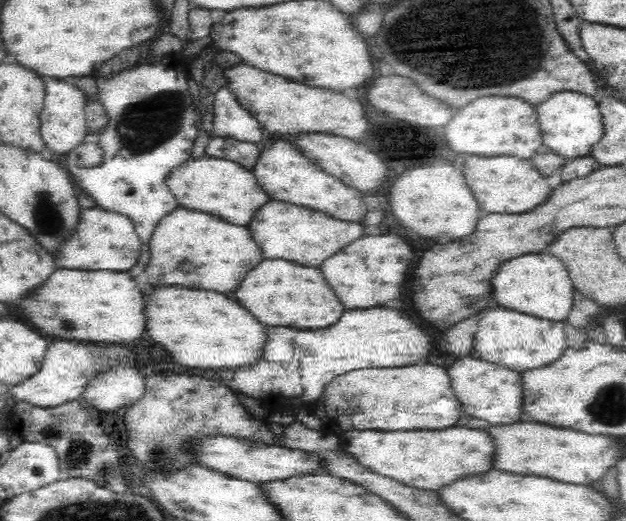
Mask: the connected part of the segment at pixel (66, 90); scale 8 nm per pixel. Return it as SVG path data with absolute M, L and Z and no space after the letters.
M59 80L45 82L45 90L44 108L40 113L41 139L49 156L69 154L75 151L77 146L83 144L88 135L86 114L84 113L85 96L78 87L71 86L67 82L59 82Z

